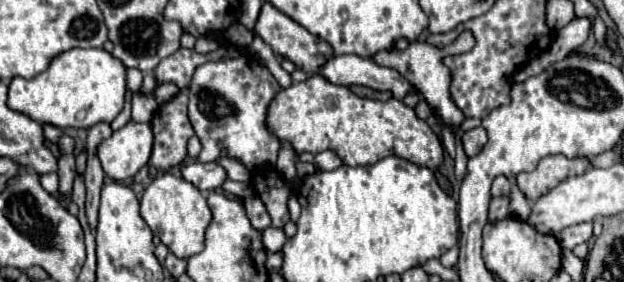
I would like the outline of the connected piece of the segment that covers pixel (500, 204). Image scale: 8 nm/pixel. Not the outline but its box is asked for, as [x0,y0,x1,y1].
[489,197,509,223]

